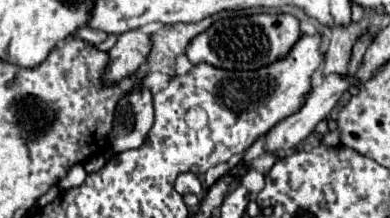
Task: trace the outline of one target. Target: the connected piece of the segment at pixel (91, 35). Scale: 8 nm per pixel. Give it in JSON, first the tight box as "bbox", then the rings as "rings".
{"bbox":[76,26,108,45],"rings":[[[87,26],[79,28],[76,31],[76,35],[78,35],[83,40],[91,42],[94,45],[105,41],[108,37],[107,33],[104,33],[100,30],[91,29]]]}

